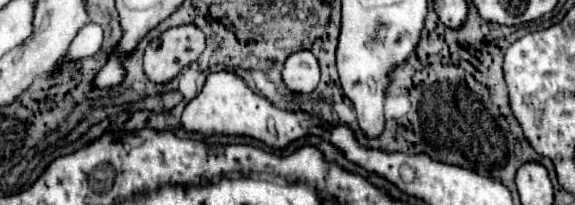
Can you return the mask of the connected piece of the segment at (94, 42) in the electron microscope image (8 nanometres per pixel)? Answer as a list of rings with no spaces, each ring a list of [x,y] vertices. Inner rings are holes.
[[[85,24],[79,30],[79,34],[75,36],[69,52],[61,58],[61,62],[65,62],[65,60],[81,60],[85,56],[93,56],[95,52],[99,52],[101,40],[103,40],[101,26],[97,26],[97,24]]]

